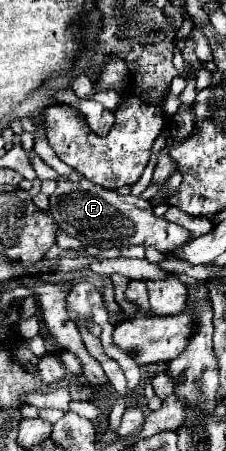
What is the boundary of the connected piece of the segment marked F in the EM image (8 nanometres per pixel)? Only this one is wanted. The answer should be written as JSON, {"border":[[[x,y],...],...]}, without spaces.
{"border":[[[80,173],[58,179],[56,191],[50,195],[50,215],[62,231],[80,239],[84,245],[96,247],[128,247],[128,245],[154,245],[162,253],[176,253],[192,241],[190,233],[176,223],[156,217],[152,205],[142,197],[120,195],[106,187],[98,187]]]}

